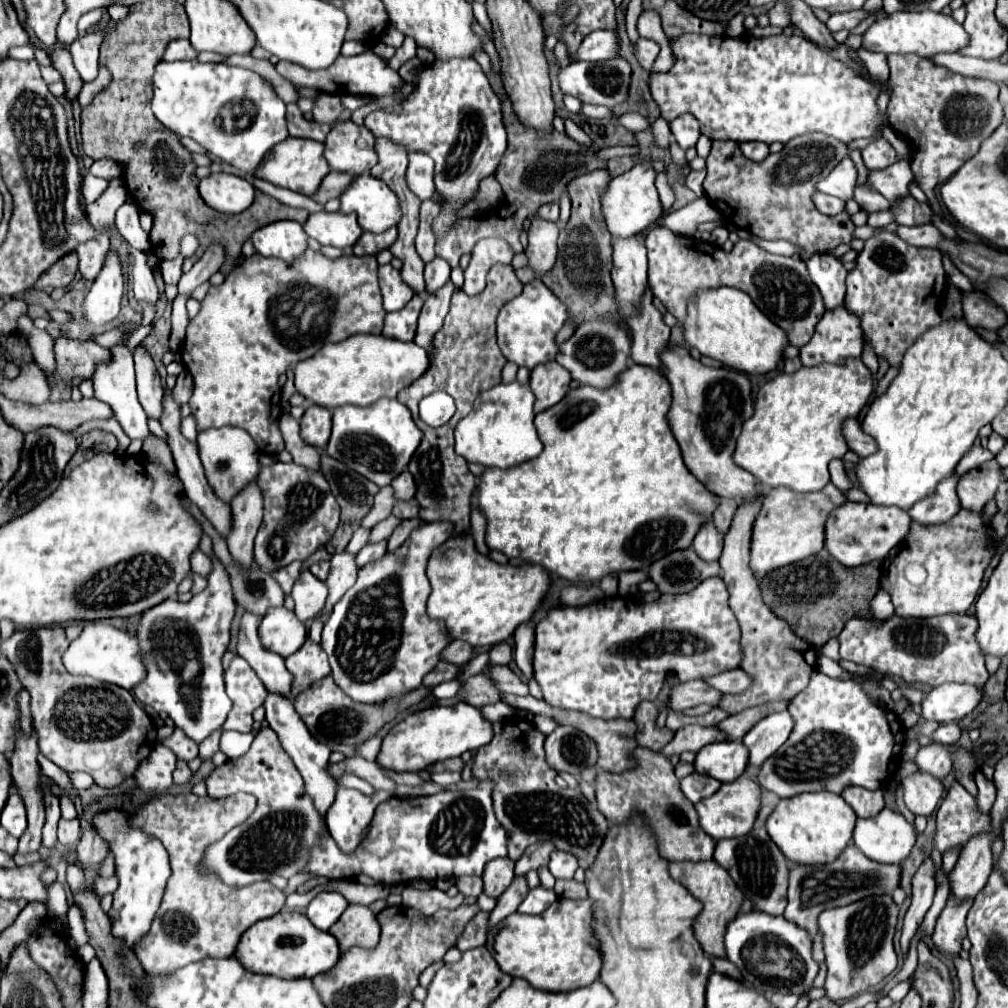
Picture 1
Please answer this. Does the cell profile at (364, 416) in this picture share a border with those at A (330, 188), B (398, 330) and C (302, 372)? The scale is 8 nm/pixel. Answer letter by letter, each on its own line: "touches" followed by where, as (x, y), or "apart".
A: apart
B: apart
C: touches (366, 405)

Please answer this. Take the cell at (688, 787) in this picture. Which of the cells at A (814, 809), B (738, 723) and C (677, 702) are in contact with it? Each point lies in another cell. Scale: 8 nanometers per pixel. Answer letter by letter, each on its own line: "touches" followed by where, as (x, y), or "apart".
A: apart
B: apart
C: apart

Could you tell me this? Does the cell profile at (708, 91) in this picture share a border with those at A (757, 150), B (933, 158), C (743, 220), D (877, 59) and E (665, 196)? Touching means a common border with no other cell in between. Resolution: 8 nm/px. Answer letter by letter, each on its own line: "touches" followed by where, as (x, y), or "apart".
A: touches (755, 141)
B: touches (891, 86)
C: touches (818, 133)
D: touches (873, 79)
E: apart

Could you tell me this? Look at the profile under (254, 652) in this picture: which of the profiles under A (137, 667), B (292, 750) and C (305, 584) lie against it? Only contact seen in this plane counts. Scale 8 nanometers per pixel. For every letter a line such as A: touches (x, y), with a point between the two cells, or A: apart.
A: apart
B: touches (279, 693)
C: apart

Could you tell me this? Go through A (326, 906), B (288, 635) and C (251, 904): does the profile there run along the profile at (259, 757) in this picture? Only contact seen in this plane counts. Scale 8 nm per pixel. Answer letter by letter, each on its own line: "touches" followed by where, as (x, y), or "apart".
A: apart
B: apart
C: touches (234, 827)

